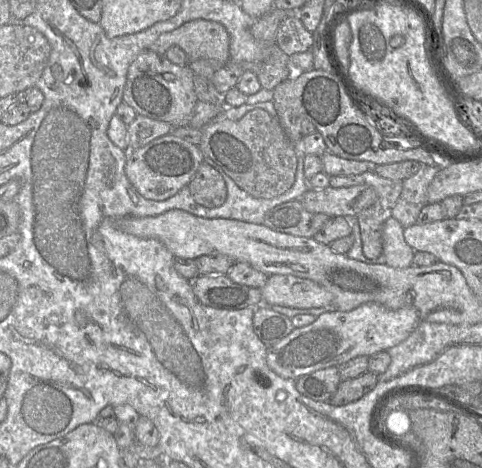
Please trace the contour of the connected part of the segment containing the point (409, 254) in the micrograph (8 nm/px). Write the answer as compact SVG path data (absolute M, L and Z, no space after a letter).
M391 216L382 228L382 254L386 258L386 265L402 269L412 265L415 251L404 239L404 228Z

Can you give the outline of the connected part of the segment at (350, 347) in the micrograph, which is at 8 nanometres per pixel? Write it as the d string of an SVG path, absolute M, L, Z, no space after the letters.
M367 302L350 311L330 309L309 325L294 328L267 350L267 365L279 376L297 379L314 371L339 366L358 356L371 356L400 344L421 322L414 307L390 310Z

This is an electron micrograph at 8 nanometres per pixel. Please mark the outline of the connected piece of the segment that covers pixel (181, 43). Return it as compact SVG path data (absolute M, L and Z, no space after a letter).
M197 19L161 34L148 50L165 55L171 47L178 46L186 53L189 62L207 59L222 66L230 60L229 45L230 37L223 25Z

